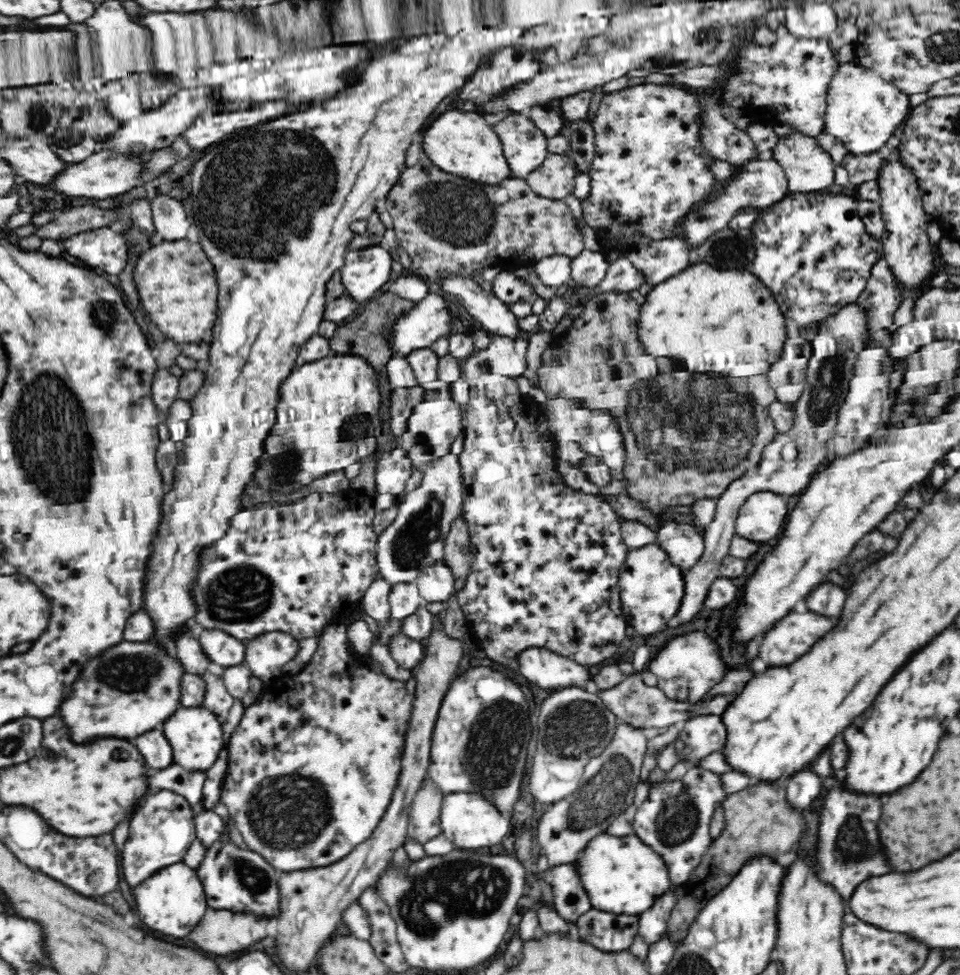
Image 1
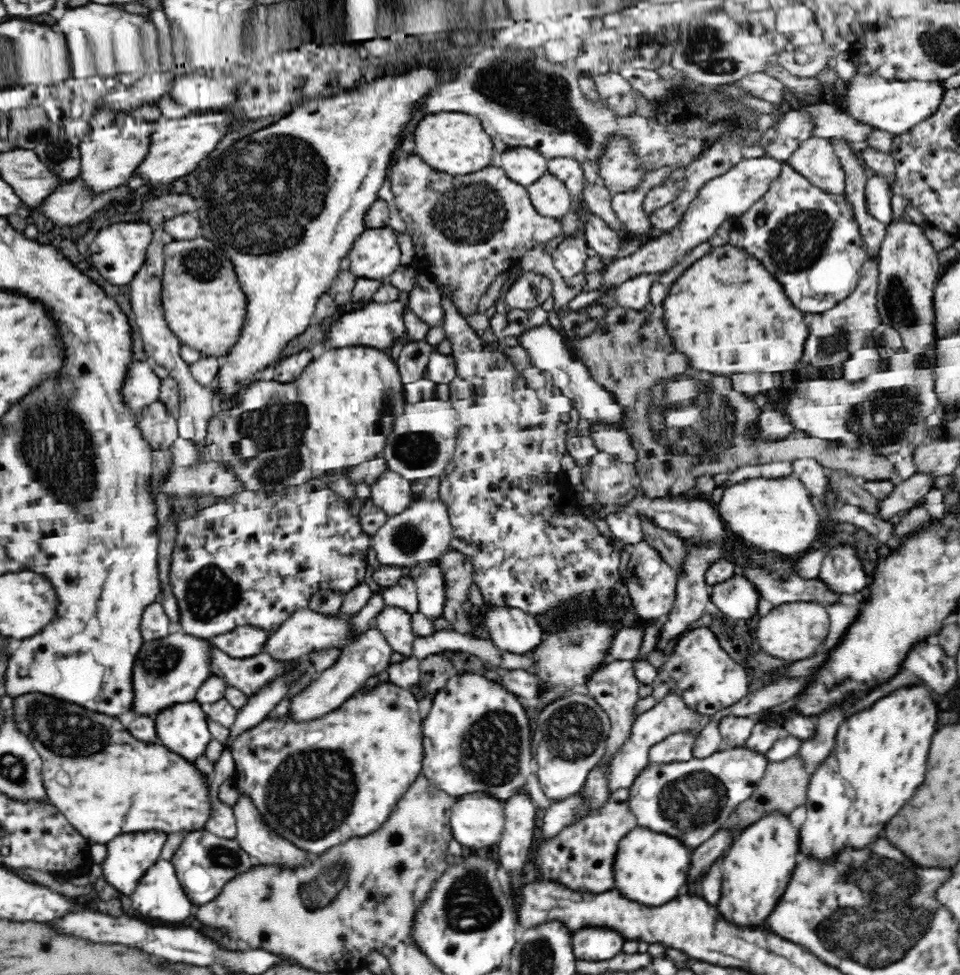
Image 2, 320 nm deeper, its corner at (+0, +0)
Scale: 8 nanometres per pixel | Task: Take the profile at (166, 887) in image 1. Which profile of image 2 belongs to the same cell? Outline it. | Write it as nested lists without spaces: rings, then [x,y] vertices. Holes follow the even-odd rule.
[[[164,859],[146,870],[130,898],[138,912],[162,922],[182,922],[196,909],[185,895],[174,865]]]

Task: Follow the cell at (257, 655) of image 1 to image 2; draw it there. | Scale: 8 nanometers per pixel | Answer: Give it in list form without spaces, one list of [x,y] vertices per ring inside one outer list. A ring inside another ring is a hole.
[[[309,607],[302,608],[290,615],[278,630],[270,632],[267,637],[264,650],[271,658],[279,660],[279,662],[293,662],[294,660],[304,660],[304,654],[312,652],[312,650],[324,650],[324,648],[343,649],[345,646],[356,642],[357,638],[362,634],[359,632],[351,620],[354,614],[345,614],[338,610],[336,614],[322,614],[316,612]]]

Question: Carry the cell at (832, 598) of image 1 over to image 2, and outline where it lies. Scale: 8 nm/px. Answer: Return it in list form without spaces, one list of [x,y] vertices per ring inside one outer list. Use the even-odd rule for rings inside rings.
[[[851,544],[832,546],[823,558],[818,577],[838,594],[854,595],[869,582],[858,551]]]

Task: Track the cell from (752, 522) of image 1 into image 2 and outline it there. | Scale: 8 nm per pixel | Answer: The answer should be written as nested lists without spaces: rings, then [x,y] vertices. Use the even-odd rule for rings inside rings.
[[[794,474],[781,478],[750,478],[730,484],[723,490],[716,507],[725,526],[736,538],[782,555],[812,548],[822,521],[808,489]]]

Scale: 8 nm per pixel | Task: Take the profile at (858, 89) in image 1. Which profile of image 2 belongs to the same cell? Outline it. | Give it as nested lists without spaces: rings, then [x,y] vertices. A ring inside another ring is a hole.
[[[857,73],[845,86],[842,104],[845,112],[864,126],[899,135],[930,118],[938,110],[944,93],[943,81],[940,80],[888,80],[878,75]]]

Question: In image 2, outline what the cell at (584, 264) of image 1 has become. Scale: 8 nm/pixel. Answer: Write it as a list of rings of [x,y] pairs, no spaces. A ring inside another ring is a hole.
[[[568,236],[556,248],[550,248],[554,267],[566,280],[585,270],[587,241],[585,236]]]

